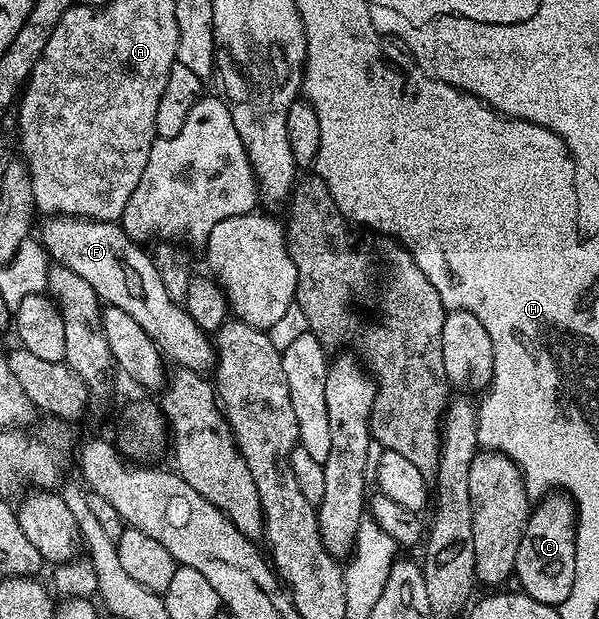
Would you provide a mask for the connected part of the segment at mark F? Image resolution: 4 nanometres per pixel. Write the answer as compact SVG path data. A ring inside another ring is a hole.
M52 215L43 220L43 223L42 220L40 223L40 231L42 227L40 242L46 254L55 264L72 269L72 273L76 273L76 277L84 277L84 281L88 281L88 285L92 285L92 289L98 294L99 300L103 304L116 309L124 309L124 313L128 313L128 317L133 317L139 323L140 329L144 329L144 333L148 333L148 337L152 337L159 352L169 362L170 359L174 362L172 364L175 368L194 370L203 376L213 372L216 356L211 336L202 331L200 325L196 325L196 321L192 321L192 317L183 306L171 299L162 280L159 264L146 252L147 248L143 244L130 239L126 230L114 221L80 219L76 215Z

